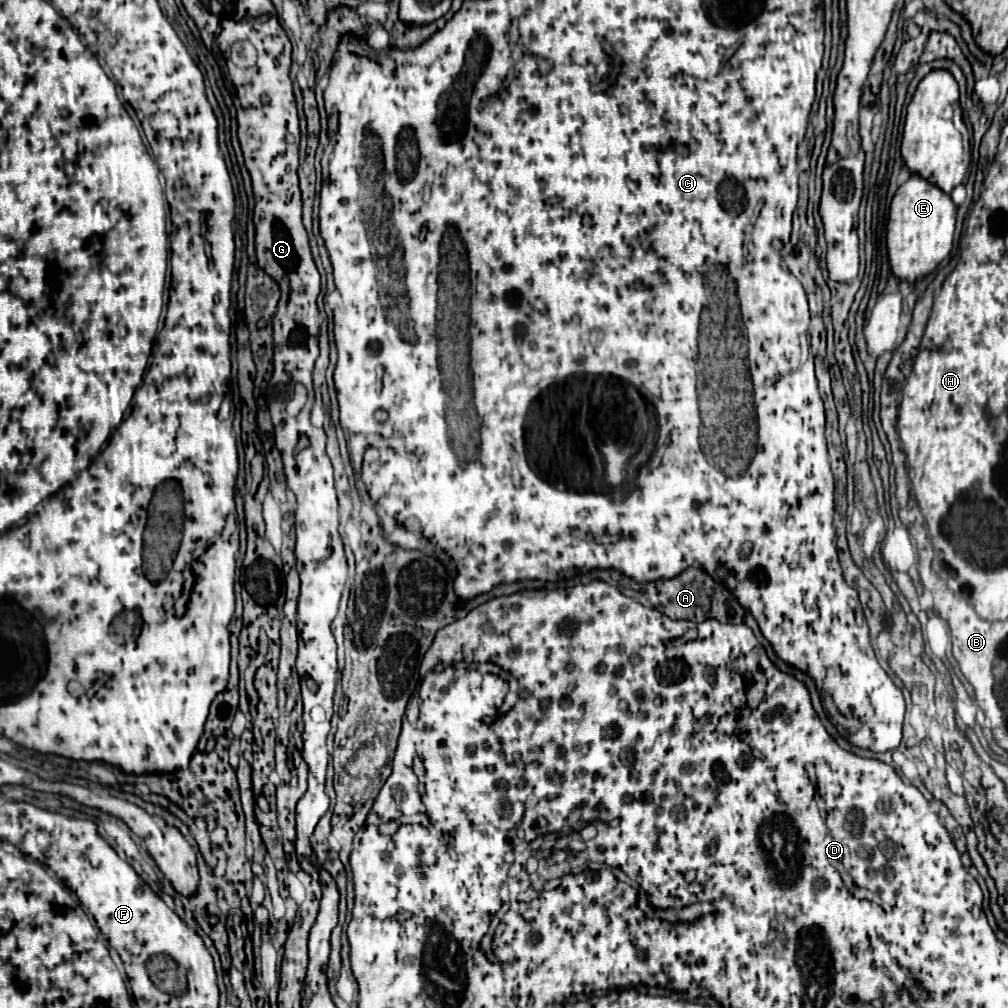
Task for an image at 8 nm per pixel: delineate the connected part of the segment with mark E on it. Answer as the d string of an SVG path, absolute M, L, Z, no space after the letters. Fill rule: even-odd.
M912 175L904 185L898 187L890 205L886 243L894 275L898 279L908 279L914 283L918 277L934 271L938 263L952 251L954 225L956 205L952 197L920 175Z

